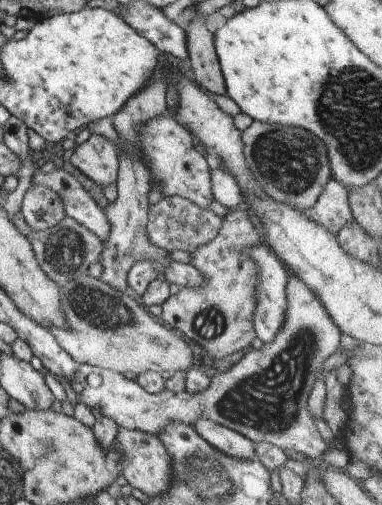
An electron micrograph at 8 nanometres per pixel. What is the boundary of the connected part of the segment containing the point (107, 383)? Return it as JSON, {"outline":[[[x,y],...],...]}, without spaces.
{"outline":[[[288,274],[285,282],[285,311],[281,329],[278,329],[270,342],[262,343],[258,349],[251,347],[229,369],[213,374],[209,378],[209,386],[201,393],[190,394],[184,389],[149,393],[136,381],[126,379],[122,373],[107,371],[84,363],[77,368],[70,385],[79,402],[88,406],[90,410],[99,408],[100,412],[96,411],[97,416],[104,415],[111,418],[118,428],[124,427],[129,431],[158,435],[170,423],[180,423],[193,428],[193,424],[198,419],[208,419],[217,425],[239,432],[253,443],[270,443],[284,451],[294,450],[305,458],[320,458],[322,452],[328,447],[344,450],[349,455],[336,438],[332,445],[325,442],[306,408],[309,392],[320,374],[324,360],[330,354],[334,354],[338,348],[340,334],[341,330],[332,322],[319,298],[315,297],[314,291],[300,282],[296,276]]]}

